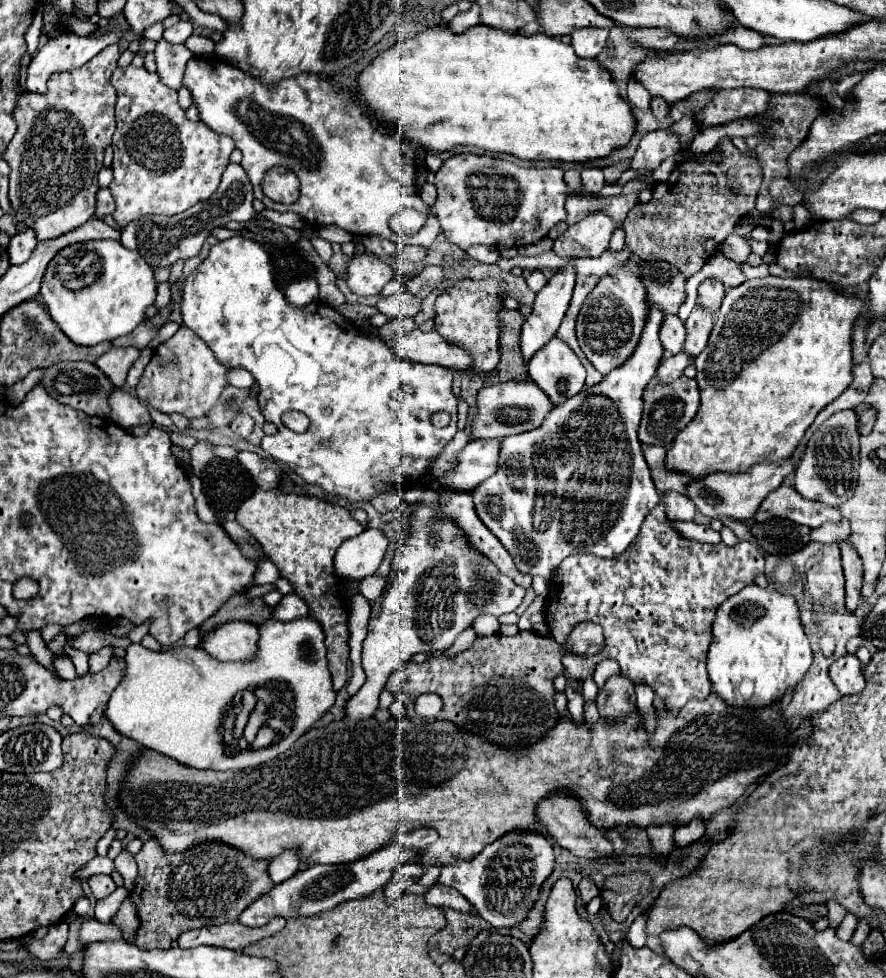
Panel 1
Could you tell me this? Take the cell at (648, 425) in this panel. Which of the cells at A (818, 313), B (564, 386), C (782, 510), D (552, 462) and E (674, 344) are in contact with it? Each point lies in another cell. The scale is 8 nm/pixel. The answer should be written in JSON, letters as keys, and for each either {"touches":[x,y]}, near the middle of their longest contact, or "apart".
{"A":{"touches":[693,418]},"B":"apart","C":"apart","D":{"touches":[642,411]},"E":"apart"}

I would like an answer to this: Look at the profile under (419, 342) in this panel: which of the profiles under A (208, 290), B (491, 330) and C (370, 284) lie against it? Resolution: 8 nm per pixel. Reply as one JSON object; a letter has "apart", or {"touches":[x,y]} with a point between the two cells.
{"A":{"touches":[413,361]},"B":{"touches":[456,345]},"C":"apart"}

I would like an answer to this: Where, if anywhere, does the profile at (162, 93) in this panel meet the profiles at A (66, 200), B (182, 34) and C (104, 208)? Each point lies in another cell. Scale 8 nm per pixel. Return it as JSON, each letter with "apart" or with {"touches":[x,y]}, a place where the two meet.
{"A":{"touches":[114,104]},"B":"apart","C":{"touches":[113,199]}}

